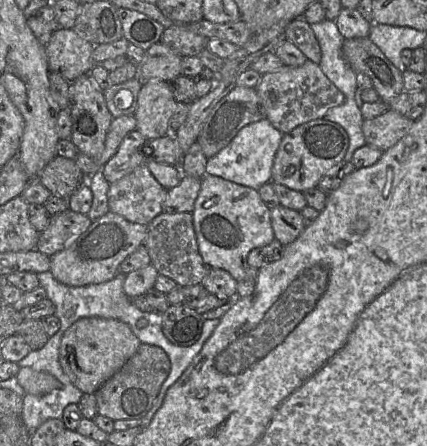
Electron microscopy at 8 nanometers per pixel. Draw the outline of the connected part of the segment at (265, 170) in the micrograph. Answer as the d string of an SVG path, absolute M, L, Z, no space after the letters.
M266 118L244 126L228 146L207 160L206 174L259 190L262 185L272 181L272 167L283 135L284 133L275 128Z

